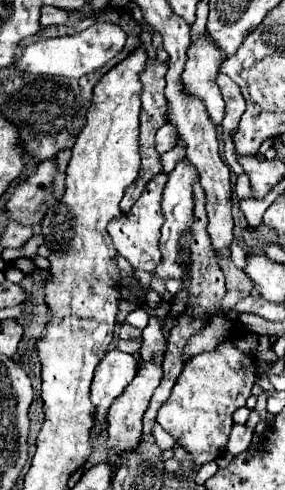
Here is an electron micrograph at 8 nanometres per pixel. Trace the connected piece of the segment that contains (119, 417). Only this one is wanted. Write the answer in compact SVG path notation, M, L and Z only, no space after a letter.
M144 361L144 365L138 369L134 381L124 389L124 393L120 395L120 399L116 399L116 403L112 403L112 411L108 411L108 447L110 447L110 455L108 455L108 463L118 467L120 465L120 451L126 451L128 447L136 447L136 439L140 439L140 427L142 427L142 415L150 403L150 397L154 393L154 389L160 385L164 377L164 369L154 363L154 361Z

